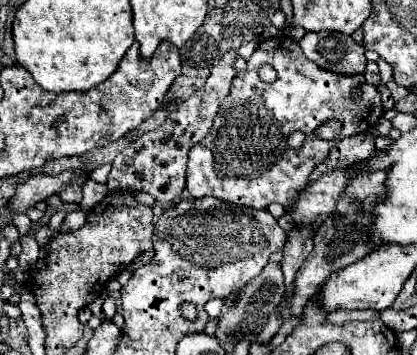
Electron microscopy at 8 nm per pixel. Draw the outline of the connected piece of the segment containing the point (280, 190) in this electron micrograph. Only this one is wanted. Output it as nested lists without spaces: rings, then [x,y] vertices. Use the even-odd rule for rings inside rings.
[[[284,35],[260,41],[258,49],[252,53],[252,57],[246,63],[248,69],[244,73],[236,73],[236,77],[232,79],[230,95],[222,101],[220,113],[214,117],[214,125],[210,133],[204,137],[204,141],[200,141],[190,149],[188,169],[186,169],[186,189],[196,199],[212,195],[216,199],[254,207],[254,209],[266,209],[270,203],[288,205],[288,201],[298,195],[298,189],[308,185],[308,177],[312,169],[318,163],[322,163],[324,157],[328,157],[328,151],[332,149],[332,145],[336,145],[336,141],[358,133],[366,133],[378,125],[380,117],[384,115],[380,93],[374,85],[366,83],[364,75],[340,77],[338,73],[320,69],[318,65],[314,65],[304,57],[300,45],[294,39]],[[264,63],[270,63],[276,69],[278,77],[274,83],[260,81],[258,69]],[[354,87],[360,87],[358,97],[352,97]],[[326,121],[338,121],[342,125],[336,139],[326,141],[316,135],[316,129]],[[292,131],[306,133],[306,143],[302,149],[292,149],[290,145],[286,145],[286,139]]]

